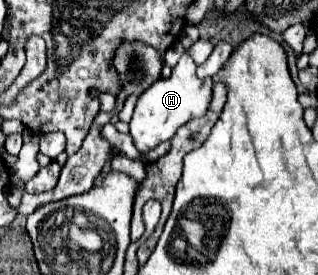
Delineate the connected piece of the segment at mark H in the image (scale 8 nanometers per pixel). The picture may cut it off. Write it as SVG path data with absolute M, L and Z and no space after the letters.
M183 54L173 68L173 74L167 80L157 80L151 88L147 88L135 106L133 118L131 118L131 136L135 140L135 146L139 152L147 152L155 148L163 140L171 140L171 136L187 124L193 118L199 118L207 112L211 104L211 92L213 92L213 80L199 80L197 74L197 64L189 58L189 54Z

